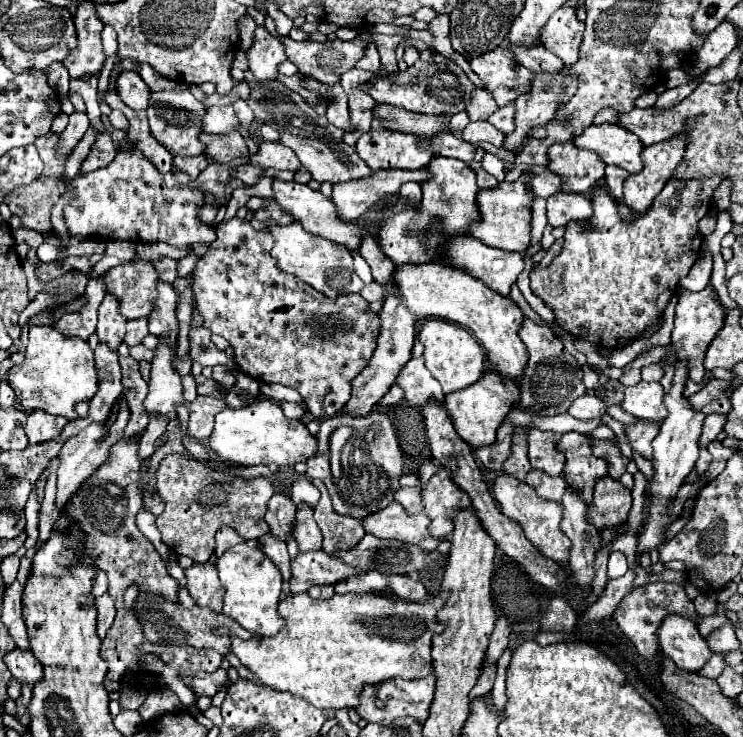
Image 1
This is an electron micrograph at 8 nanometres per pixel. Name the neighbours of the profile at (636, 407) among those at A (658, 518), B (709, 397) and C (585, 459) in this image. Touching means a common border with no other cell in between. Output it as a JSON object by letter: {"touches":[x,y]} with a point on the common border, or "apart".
{"A":{"touches":[665,407]},"B":"apart","C":"apart"}

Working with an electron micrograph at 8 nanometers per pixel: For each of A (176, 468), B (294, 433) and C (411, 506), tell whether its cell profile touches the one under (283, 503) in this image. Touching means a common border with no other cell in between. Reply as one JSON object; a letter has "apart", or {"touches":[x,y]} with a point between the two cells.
{"A":{"touches":[266,511]},"B":"apart","C":"apart"}

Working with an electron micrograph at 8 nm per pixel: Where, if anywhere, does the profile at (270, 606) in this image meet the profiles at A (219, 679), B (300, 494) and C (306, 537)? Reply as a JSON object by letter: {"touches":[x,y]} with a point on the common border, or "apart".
{"A":"apart","B":"apart","C":"apart"}

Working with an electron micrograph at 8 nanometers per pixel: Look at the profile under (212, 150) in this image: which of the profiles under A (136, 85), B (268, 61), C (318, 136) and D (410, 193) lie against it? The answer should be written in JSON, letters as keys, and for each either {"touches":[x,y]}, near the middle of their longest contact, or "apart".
{"A":"apart","B":"apart","C":"apart","D":"apart"}

